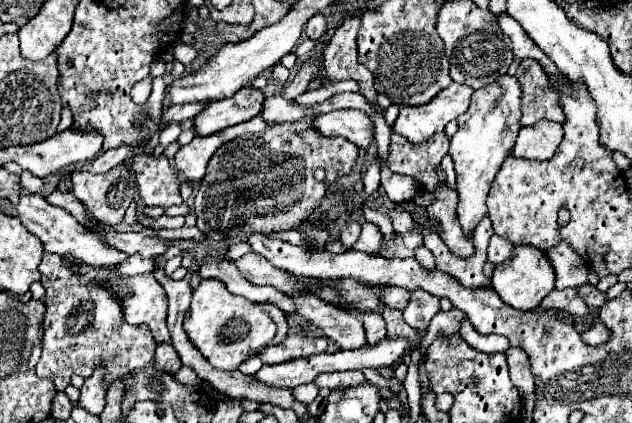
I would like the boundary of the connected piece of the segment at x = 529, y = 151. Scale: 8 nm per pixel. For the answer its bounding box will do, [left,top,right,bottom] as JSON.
[511,121,563,159]

